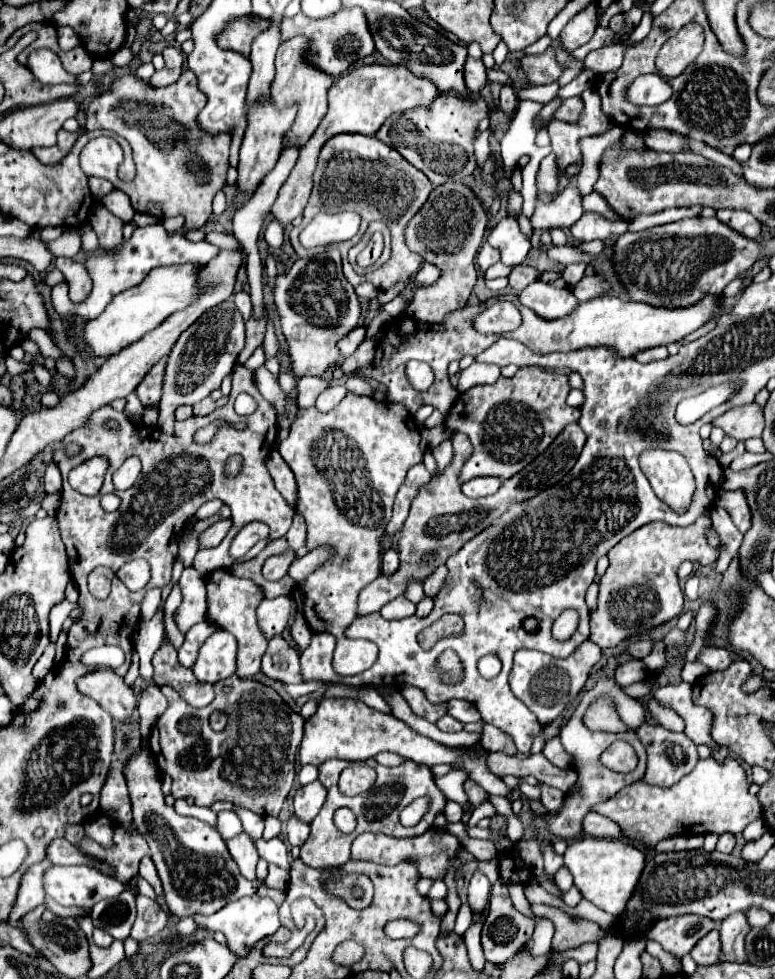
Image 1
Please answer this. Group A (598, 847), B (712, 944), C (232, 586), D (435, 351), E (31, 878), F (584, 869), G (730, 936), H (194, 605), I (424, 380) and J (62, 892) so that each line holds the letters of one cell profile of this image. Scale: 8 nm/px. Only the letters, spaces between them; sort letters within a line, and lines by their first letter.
A F
B
C
D
E
G
H
I
J

